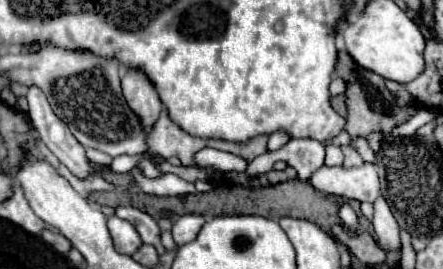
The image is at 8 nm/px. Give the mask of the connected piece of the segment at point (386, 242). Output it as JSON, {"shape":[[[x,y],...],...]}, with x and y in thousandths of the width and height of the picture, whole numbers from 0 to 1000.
{"shape":[[[856,732],[847,747],[847,807],[842,807],[842,844],[847,844],[847,881],[860,926],[869,933],[905,933],[905,874],[901,874],[901,836],[878,777],[878,762]]]}

